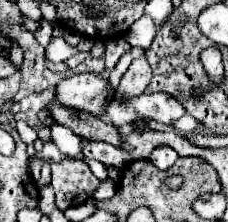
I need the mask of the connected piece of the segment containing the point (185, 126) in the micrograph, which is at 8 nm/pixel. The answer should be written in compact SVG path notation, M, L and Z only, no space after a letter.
M186 113L186 115L182 115L180 119L176 119L176 121L172 121L172 127L176 129L176 131L180 131L180 133L190 133L196 125L194 125L196 121Z

